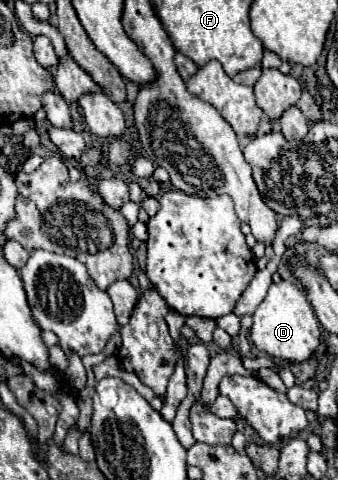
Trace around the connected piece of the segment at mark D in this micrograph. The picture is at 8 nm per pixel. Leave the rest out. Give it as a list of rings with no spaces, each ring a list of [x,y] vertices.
[[[288,281],[272,283],[268,289],[268,295],[256,307],[252,319],[254,319],[254,325],[250,329],[250,341],[258,351],[266,353],[272,359],[306,361],[320,345],[322,329],[316,319],[316,313],[310,301],[306,299],[304,291],[298,289],[294,283],[288,283]]]

